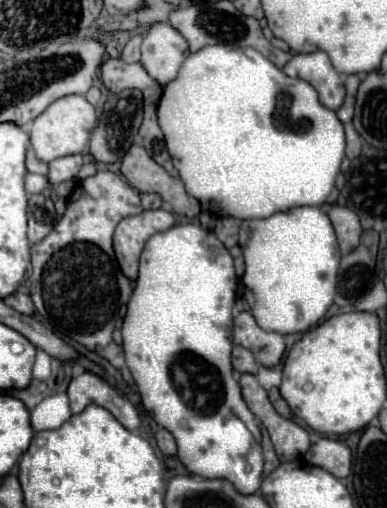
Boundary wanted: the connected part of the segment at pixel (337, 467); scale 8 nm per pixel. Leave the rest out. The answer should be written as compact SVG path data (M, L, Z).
M321 437L315 445L309 447L309 451L305 453L305 461L309 465L319 465L331 475L343 479L351 471L351 449L339 441Z

